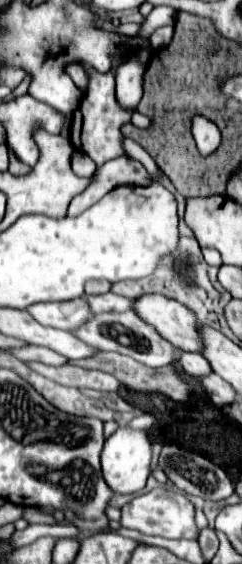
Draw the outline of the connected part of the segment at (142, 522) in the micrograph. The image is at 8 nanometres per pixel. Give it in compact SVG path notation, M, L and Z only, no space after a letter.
M157 487L145 495L131 499L121 509L121 525L127 529L137 529L147 535L161 535L167 539L197 539L199 529L193 519L193 503L179 491L169 491Z

